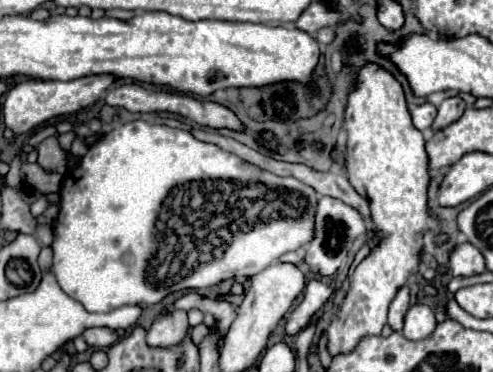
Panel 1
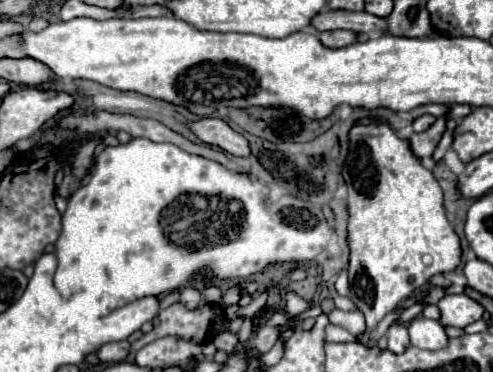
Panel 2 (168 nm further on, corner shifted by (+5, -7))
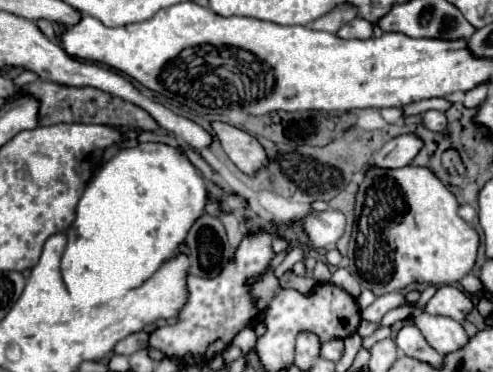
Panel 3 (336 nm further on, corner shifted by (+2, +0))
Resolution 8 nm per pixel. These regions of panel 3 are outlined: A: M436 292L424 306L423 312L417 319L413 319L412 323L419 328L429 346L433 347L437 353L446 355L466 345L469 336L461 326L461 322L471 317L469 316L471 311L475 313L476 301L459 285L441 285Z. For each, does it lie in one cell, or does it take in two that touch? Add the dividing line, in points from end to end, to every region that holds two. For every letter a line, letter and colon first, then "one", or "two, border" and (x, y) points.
A: two, border (423, 310), (431, 314), (450, 316), (460, 322)

